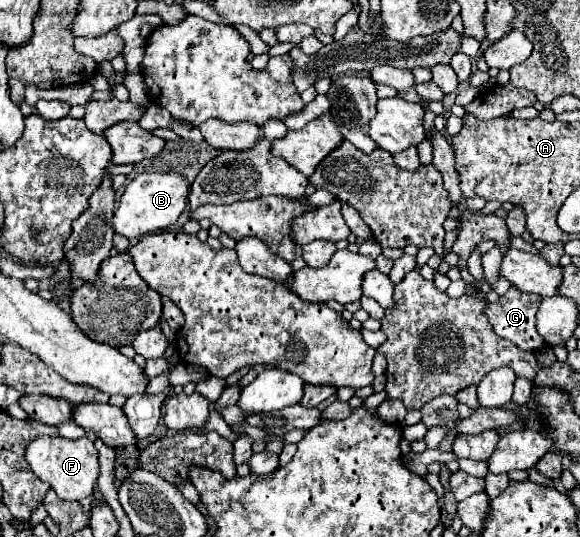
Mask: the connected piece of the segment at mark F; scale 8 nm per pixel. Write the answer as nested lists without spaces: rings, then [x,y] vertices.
[[[38,436],[28,448],[26,448],[26,460],[32,468],[32,472],[48,482],[52,490],[62,500],[86,500],[94,494],[98,476],[100,476],[100,464],[98,464],[98,450],[94,448],[94,442],[88,438],[80,440],[66,440],[62,436]]]

